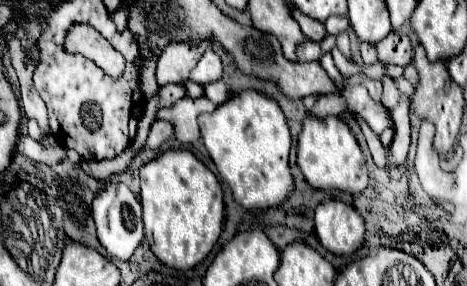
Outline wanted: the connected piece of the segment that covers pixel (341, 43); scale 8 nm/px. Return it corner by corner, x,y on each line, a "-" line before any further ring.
347,32
336,36
336,47
349,61
353,61
353,53

